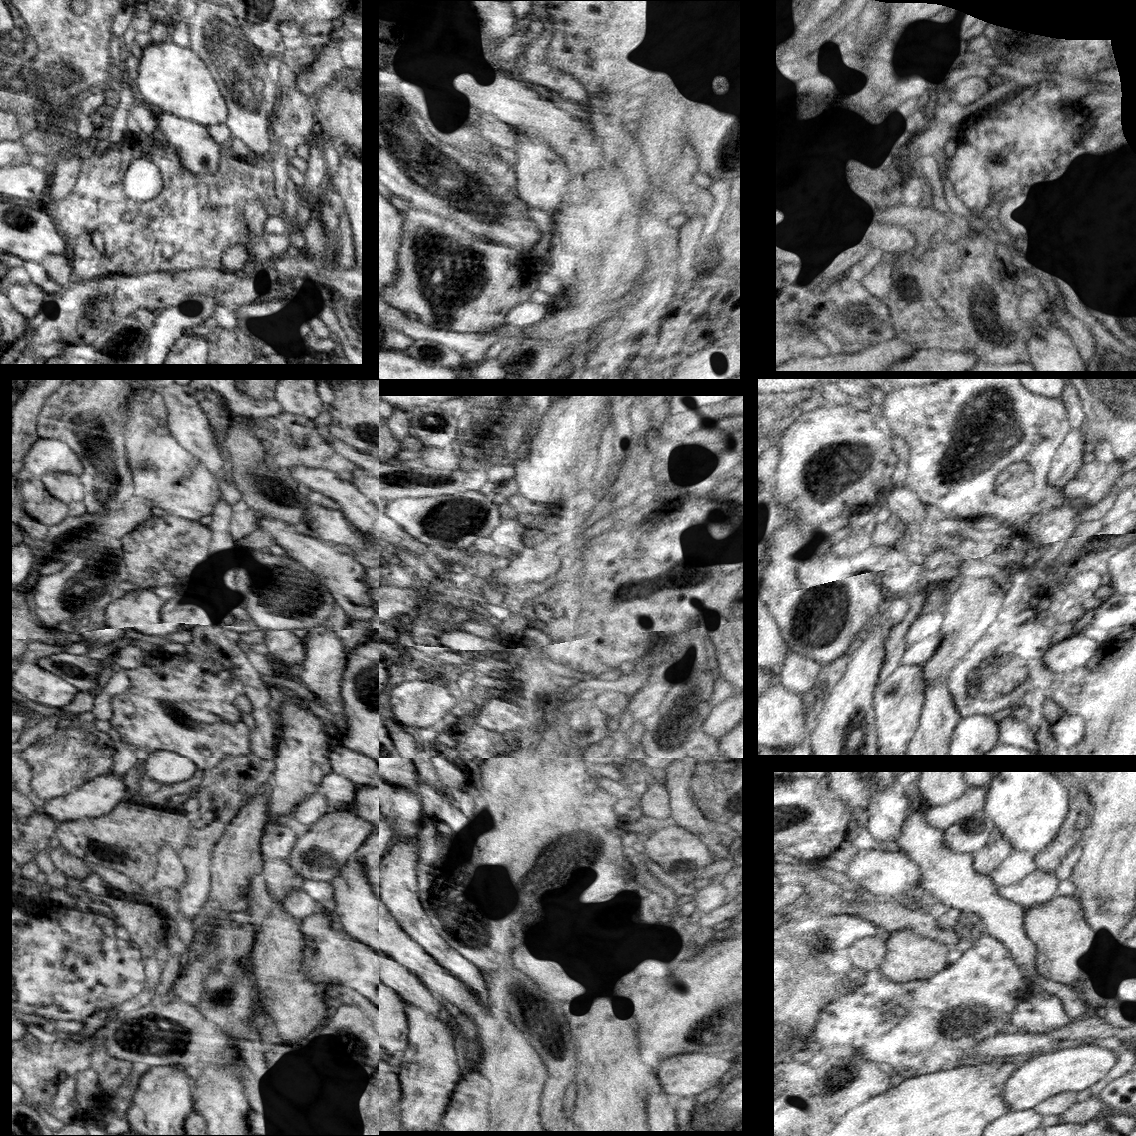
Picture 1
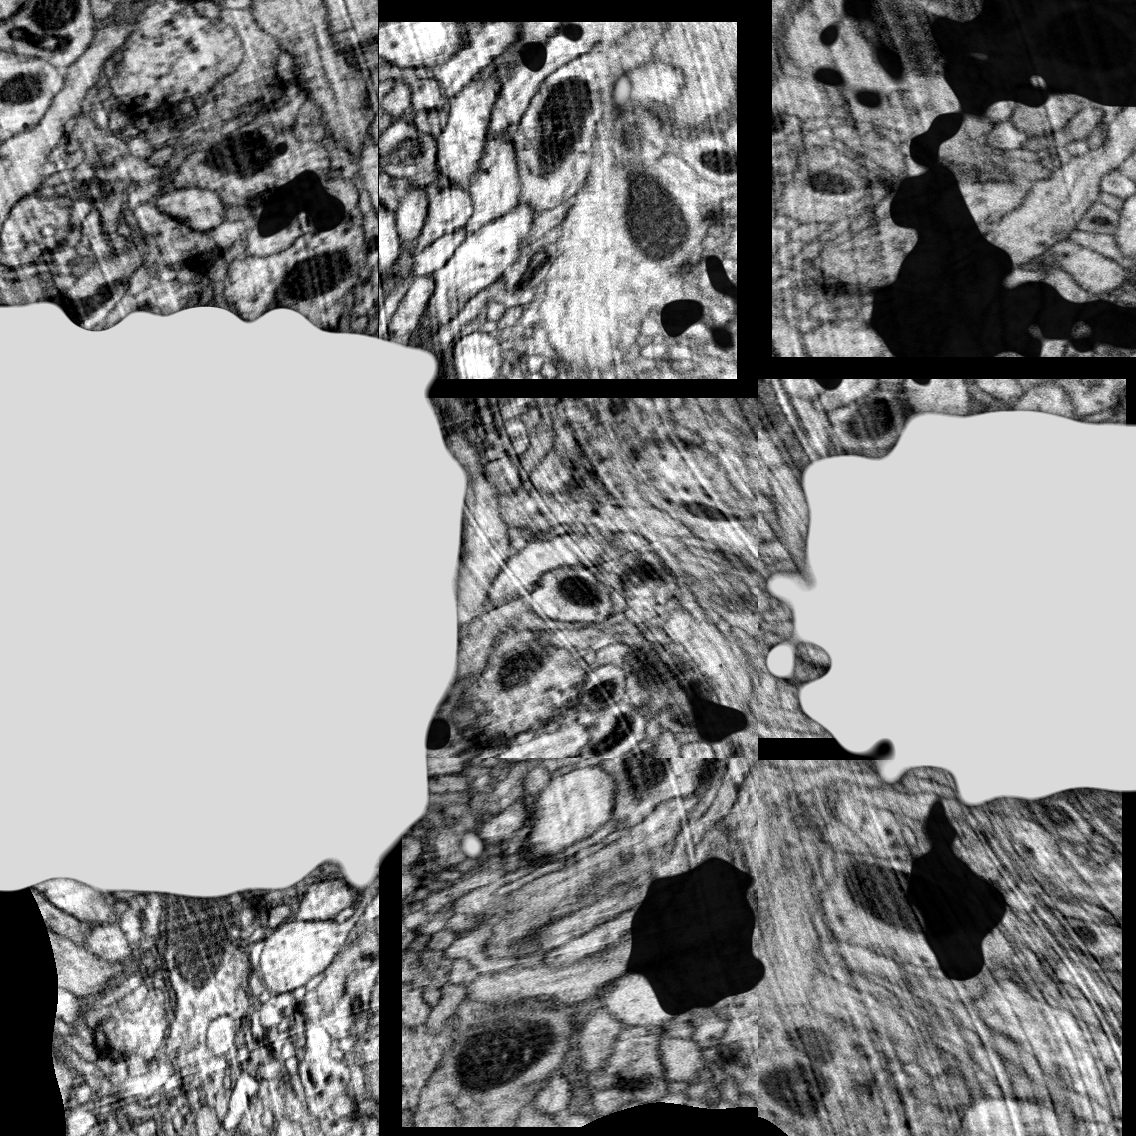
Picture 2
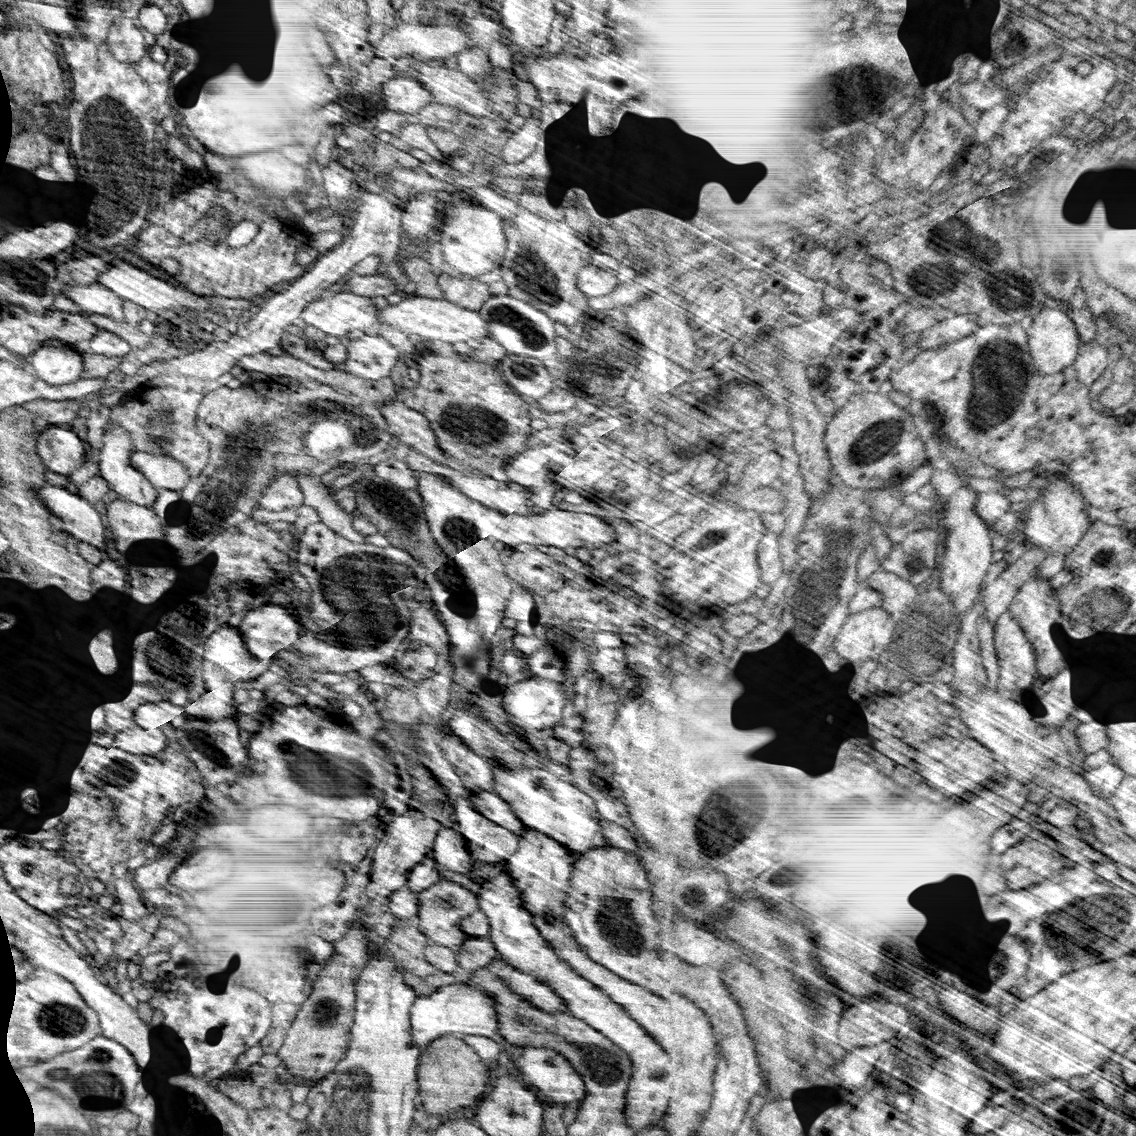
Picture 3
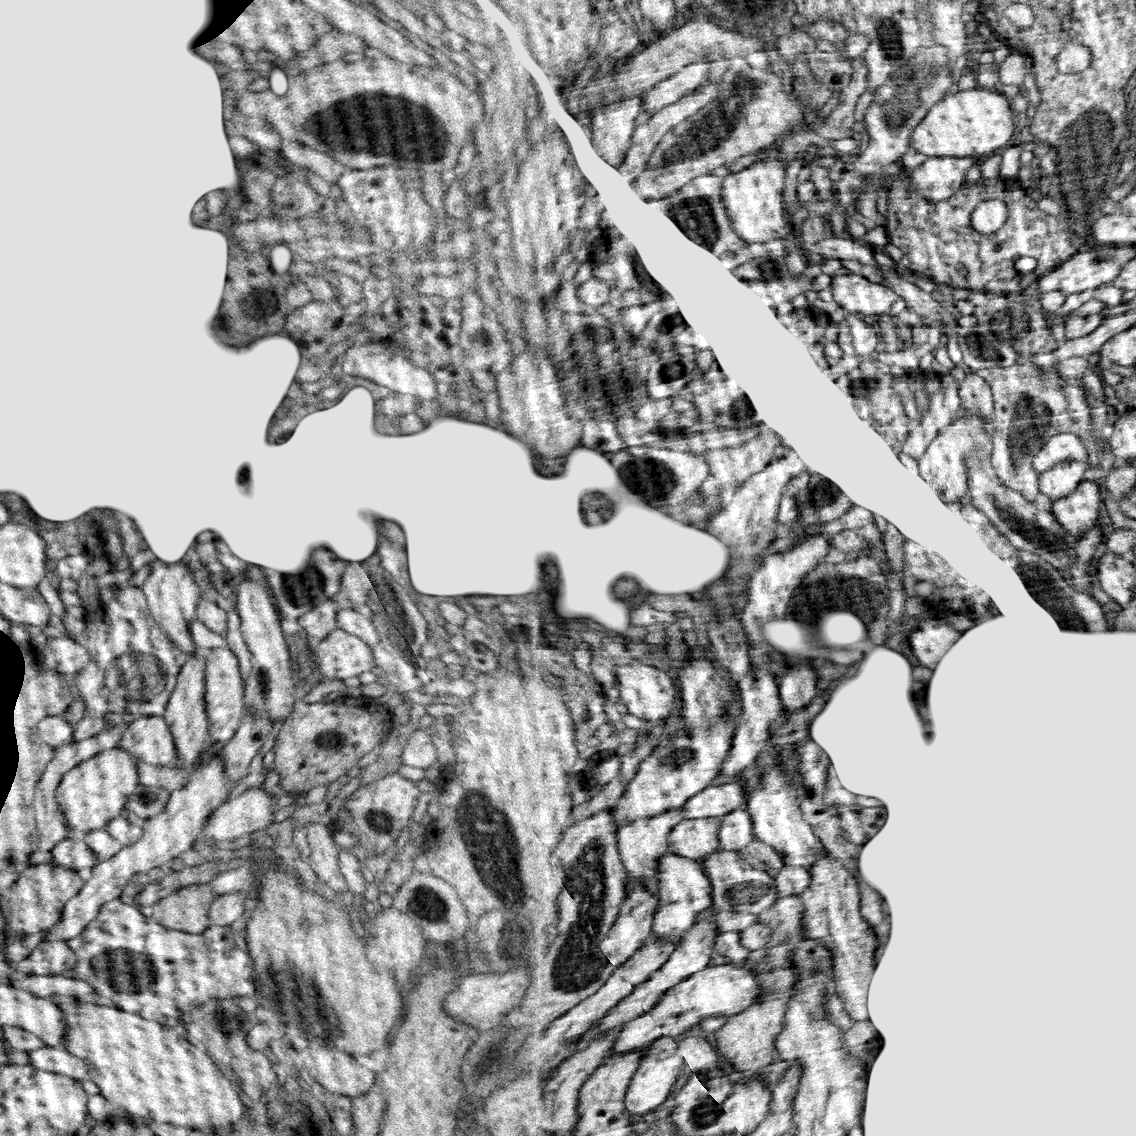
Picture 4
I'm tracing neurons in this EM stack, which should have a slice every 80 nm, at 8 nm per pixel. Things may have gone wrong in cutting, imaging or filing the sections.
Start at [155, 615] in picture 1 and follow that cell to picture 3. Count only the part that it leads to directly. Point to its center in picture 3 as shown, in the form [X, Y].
[229, 674]

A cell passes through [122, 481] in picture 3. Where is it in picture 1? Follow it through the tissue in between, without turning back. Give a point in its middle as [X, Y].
[65, 489]

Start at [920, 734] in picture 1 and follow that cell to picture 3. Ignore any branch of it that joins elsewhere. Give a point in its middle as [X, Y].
[1037, 607]

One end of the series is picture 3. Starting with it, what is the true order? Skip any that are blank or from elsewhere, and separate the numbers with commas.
3, 2, 4, 1

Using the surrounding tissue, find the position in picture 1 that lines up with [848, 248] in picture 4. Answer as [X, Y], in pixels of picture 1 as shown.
[282, 265]

